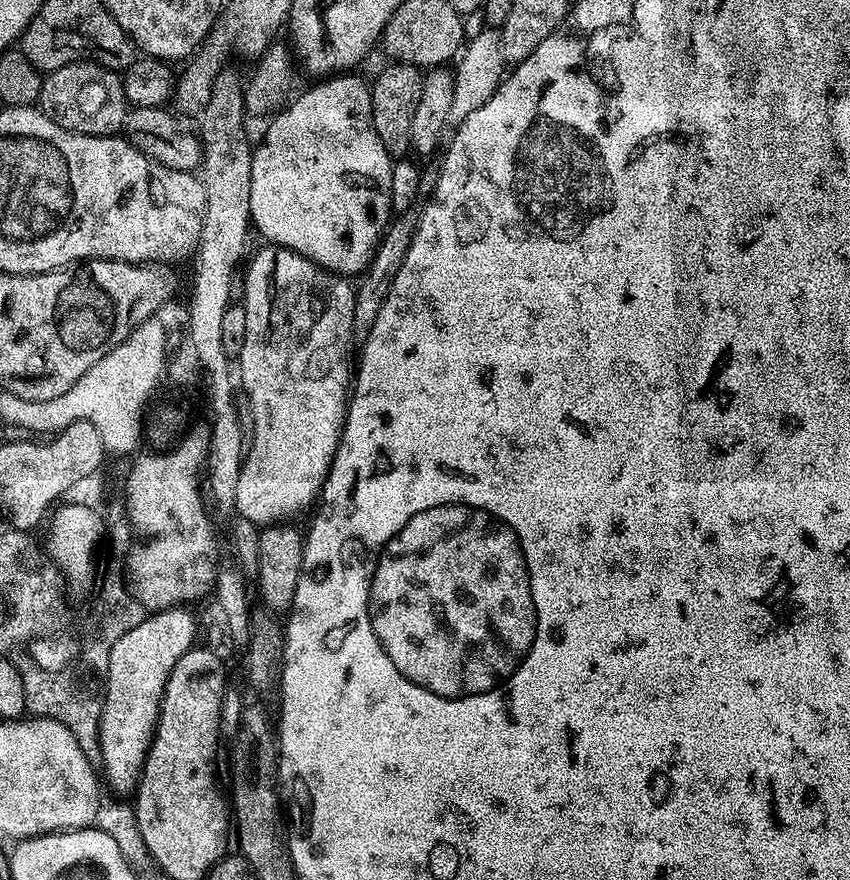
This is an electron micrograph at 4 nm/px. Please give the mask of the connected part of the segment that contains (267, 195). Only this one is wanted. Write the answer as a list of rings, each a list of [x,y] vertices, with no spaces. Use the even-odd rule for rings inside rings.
[[[336,74],[325,84],[308,88],[285,112],[277,111],[275,115],[267,121],[268,129],[264,132],[264,141],[260,145],[256,144],[252,153],[253,173],[250,174],[250,206],[249,214],[251,223],[265,236],[269,245],[278,248],[288,248],[307,260],[313,260],[320,268],[326,268],[329,272],[336,273],[337,276],[345,278],[359,277],[370,264],[372,257],[376,253],[381,237],[384,235],[386,225],[390,220],[390,213],[393,211],[392,195],[390,194],[390,182],[392,181],[393,157],[388,155],[388,151],[382,146],[378,134],[372,125],[372,90],[364,80],[356,74]]]

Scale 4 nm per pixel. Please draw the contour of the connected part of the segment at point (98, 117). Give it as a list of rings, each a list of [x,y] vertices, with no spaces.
[[[91,62],[67,64],[47,73],[40,85],[38,107],[67,132],[77,132],[83,136],[110,136],[119,133],[130,111],[121,77],[110,69]]]

